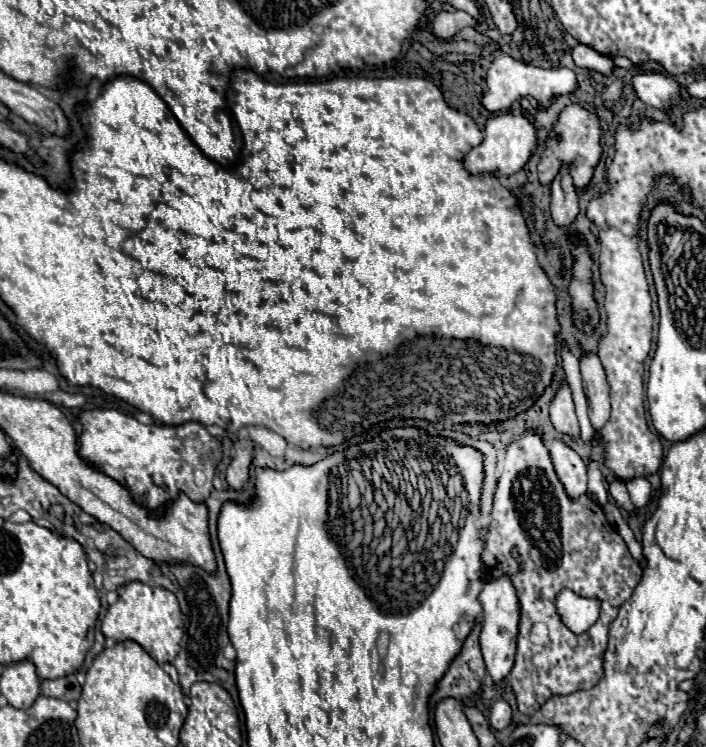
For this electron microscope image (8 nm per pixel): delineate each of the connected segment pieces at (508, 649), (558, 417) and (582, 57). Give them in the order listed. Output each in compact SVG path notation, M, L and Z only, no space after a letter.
M508 574L488 582L480 594L480 604L484 608L482 616L482 634L480 634L480 646L482 656L486 662L488 674L494 678L496 684L508 676L508 672L514 666L514 654L516 654L516 638L518 638L518 622L520 622L520 602L516 596L516 588L512 588L512 580Z
M564 382L558 388L558 392L554 394L554 398L550 402L550 418L552 418L552 424L558 432L570 434L570 436L580 434L576 412L574 412L574 402L572 402L572 392L568 388L568 382Z
M576 44L572 48L572 58L574 58L574 64L578 68L586 68L590 72L600 72L604 76L612 74L614 68L616 68L614 62L612 62L612 58L598 54L594 48L590 48L586 44Z

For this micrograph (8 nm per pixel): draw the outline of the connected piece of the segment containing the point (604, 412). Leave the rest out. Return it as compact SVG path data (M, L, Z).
M592 352L580 358L580 372L582 372L582 386L588 398L588 418L596 430L600 430L610 418L610 396L608 396L608 382L600 358Z

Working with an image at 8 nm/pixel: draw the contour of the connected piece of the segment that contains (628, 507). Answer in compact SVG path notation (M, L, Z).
M618 480L618 482L612 482L610 484L610 496L616 500L616 504L620 506L620 508L624 508L626 512L636 512L636 506L632 504L632 500L630 500L630 496L628 496L628 490L626 490L626 484L622 482L622 480Z

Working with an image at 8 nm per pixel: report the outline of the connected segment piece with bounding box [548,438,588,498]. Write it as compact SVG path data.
M554 438L548 442L550 448L550 456L556 468L556 474L560 478L560 482L564 484L566 492L570 498L578 498L582 494L586 494L586 464L584 460L560 438Z

